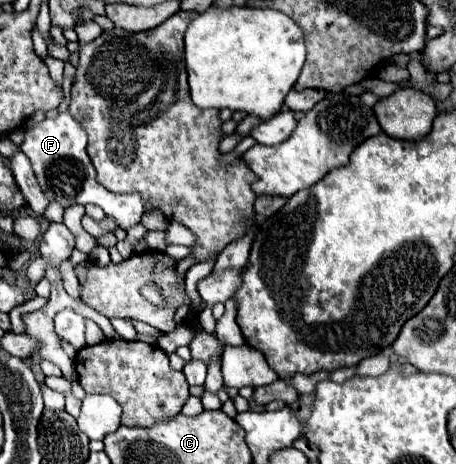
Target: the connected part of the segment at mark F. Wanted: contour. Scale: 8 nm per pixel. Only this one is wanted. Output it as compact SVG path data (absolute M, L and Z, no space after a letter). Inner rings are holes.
M61 112L55 118L45 118L37 126L27 128L19 150L31 160L37 182L51 202L57 202L63 208L69 208L73 204L95 204L103 208L109 218L117 220L123 230L129 230L131 226L139 224L143 216L143 202L139 194L113 194L105 190L97 182L97 172L93 168L93 162L89 160L85 146L85 128L81 128L81 124L71 116L71 112Z

